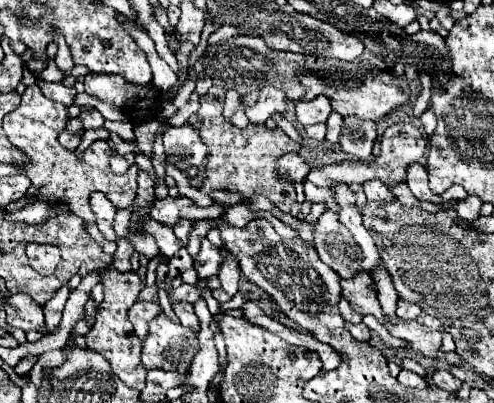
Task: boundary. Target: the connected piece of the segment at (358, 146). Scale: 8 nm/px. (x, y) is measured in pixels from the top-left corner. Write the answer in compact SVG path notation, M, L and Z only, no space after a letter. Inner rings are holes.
M348 116L344 120L340 146L346 152L354 154L360 160L368 160L374 140L376 140L376 124L374 122L366 122L356 116Z

